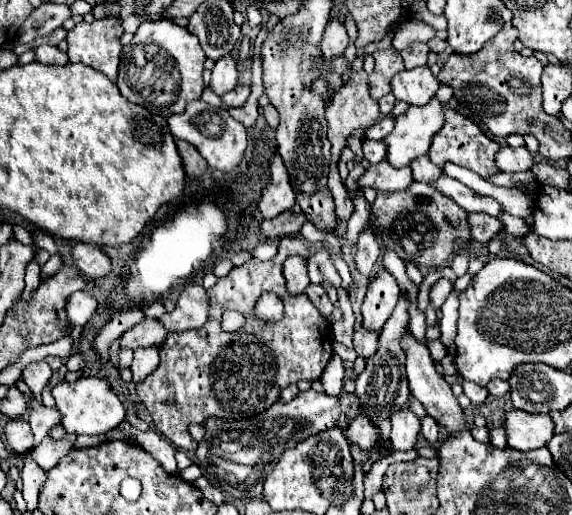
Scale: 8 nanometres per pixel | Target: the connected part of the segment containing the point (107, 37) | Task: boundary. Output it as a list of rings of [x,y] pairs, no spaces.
[[[102,18],[92,24],[76,24],[66,36],[70,62],[92,66],[114,82],[120,64],[122,34],[124,28],[120,26],[120,18]]]

